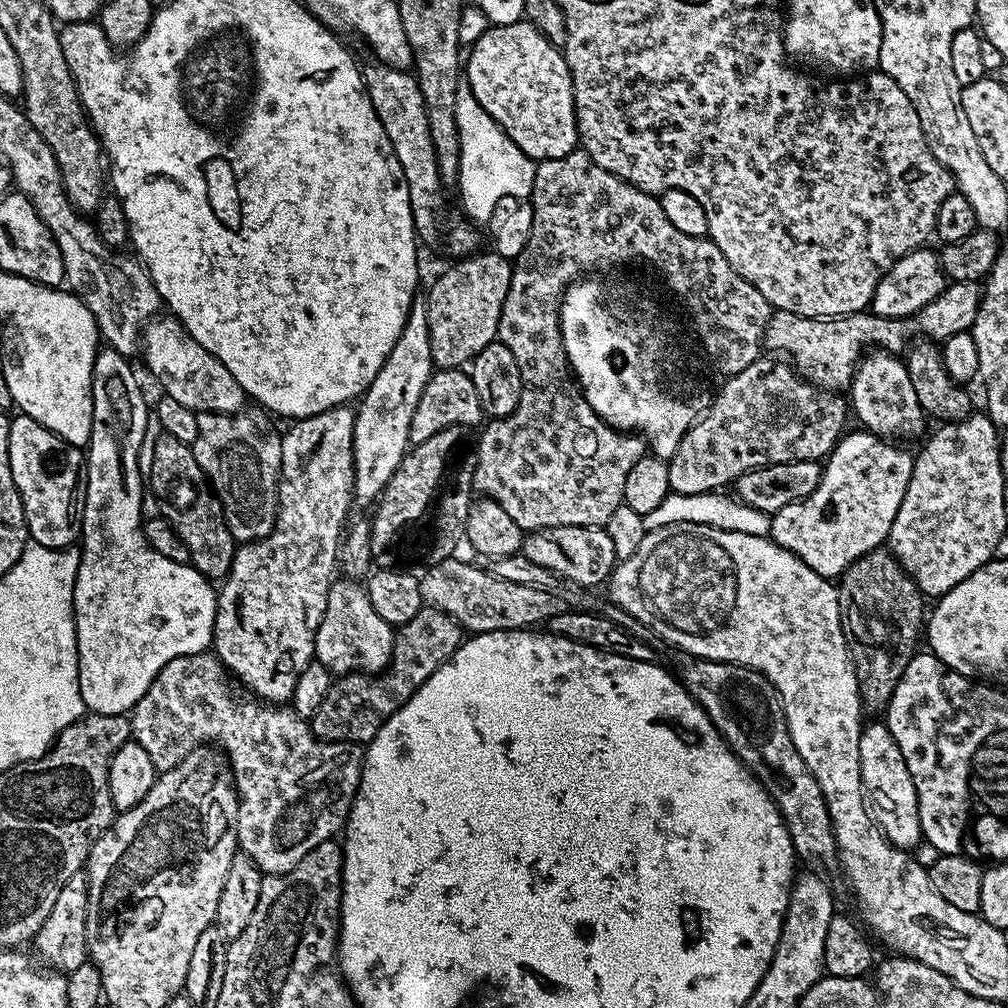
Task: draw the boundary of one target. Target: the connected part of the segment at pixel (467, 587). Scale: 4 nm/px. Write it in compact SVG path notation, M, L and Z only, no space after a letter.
M451 558L438 561L431 565L428 573L423 573L420 581L420 589L424 595L425 605L442 610L446 615L452 616L460 623L461 629L469 633L479 634L482 632L519 632L529 626L540 626L552 616L565 611L566 604L561 597L554 592L547 592L538 586L522 586L522 582L506 582L506 578L498 578L491 570L475 568L459 558Z

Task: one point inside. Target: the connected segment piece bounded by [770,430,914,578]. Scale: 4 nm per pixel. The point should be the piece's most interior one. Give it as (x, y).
(863, 479)

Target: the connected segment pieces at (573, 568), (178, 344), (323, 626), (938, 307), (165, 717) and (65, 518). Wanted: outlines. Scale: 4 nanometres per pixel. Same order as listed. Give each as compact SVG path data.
M554 526L539 528L537 532L528 532L524 538L522 555L530 558L530 562L538 562L538 566L546 566L546 570L557 576L581 584L586 590L592 590L595 584L603 585L612 575L612 569L618 563L614 550L614 538L610 538L607 527L597 526Z
M164 314L145 324L142 333L142 356L143 352L153 378L164 387L163 395L182 402L182 406L186 406L190 411L197 414L234 413L245 407L246 397L234 374L230 374L230 370L226 370L226 366L222 366L222 362L218 362L218 358L214 358L210 350L202 350L202 346L194 342L194 338L175 316Z
M340 578L328 591L326 614L316 631L315 659L334 674L383 672L392 660L393 625L378 618L378 610L370 606L365 585L352 578Z
M957 280L949 283L944 292L938 294L938 298L934 298L934 302L922 306L922 310L918 310L914 318L899 320L877 316L871 310L855 312L852 316L831 318L806 318L776 310L773 311L764 331L763 347L773 348L776 351L773 353L776 354L786 354L796 371L811 384L829 390L848 390L852 387L856 367L859 366L866 350L873 346L886 352L900 354L909 347L910 341L917 335L916 331L920 331L921 337L933 342L943 342L954 334L969 331L976 315L980 313L981 295L982 288L979 283Z
M211 651L190 654L182 658L174 658L174 662L166 662L166 666L162 666L162 670L154 678L154 682L150 682L146 694L142 694L140 701L132 708L130 713L132 739L138 746L142 746L142 750L146 750L146 754L150 754L150 762L154 762L154 766L160 772L178 766L178 762L182 762L198 747L215 746L223 750L227 755L228 763L232 766L236 795L240 797L236 827L236 843L239 851L250 857L259 866L261 873L280 876L283 872L294 870L294 866L298 866L298 862L302 862L302 858L306 858L306 854L310 854L314 846L333 839L343 829L356 797L356 791L360 789L360 770L364 767L365 749L359 744L341 744L339 740L317 740L312 732L311 723L305 717L298 715L292 707L281 706L276 702L265 702L252 694L236 696L235 690L228 685L228 680L230 681L228 669Z
M23 414L11 417L8 426L8 449L10 474L14 474L14 486L22 498L22 510L26 514L31 543L51 548L73 547L82 536L82 477L86 472L85 453L39 424L34 418Z

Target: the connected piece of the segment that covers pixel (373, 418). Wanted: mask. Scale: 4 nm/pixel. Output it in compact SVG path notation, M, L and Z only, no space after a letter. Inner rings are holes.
M418 298L408 311L408 320L402 326L402 334L398 334L398 342L394 342L394 350L390 350L386 362L382 362L382 370L378 370L374 382L359 397L360 408L355 409L354 500L357 505L375 505L394 470L398 470L410 447L410 422L414 410L418 410L418 398L422 398L422 390L433 371L428 306Z

